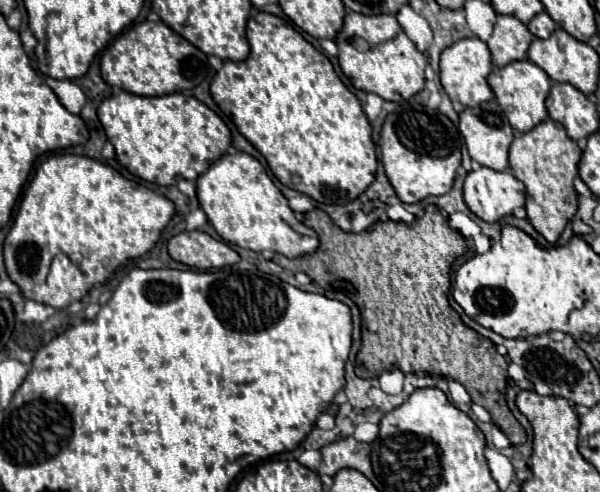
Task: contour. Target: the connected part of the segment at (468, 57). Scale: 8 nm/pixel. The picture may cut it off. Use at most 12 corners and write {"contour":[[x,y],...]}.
{"contour":[[465,37],[441,51],[439,81],[451,101],[493,97],[487,45]]}

